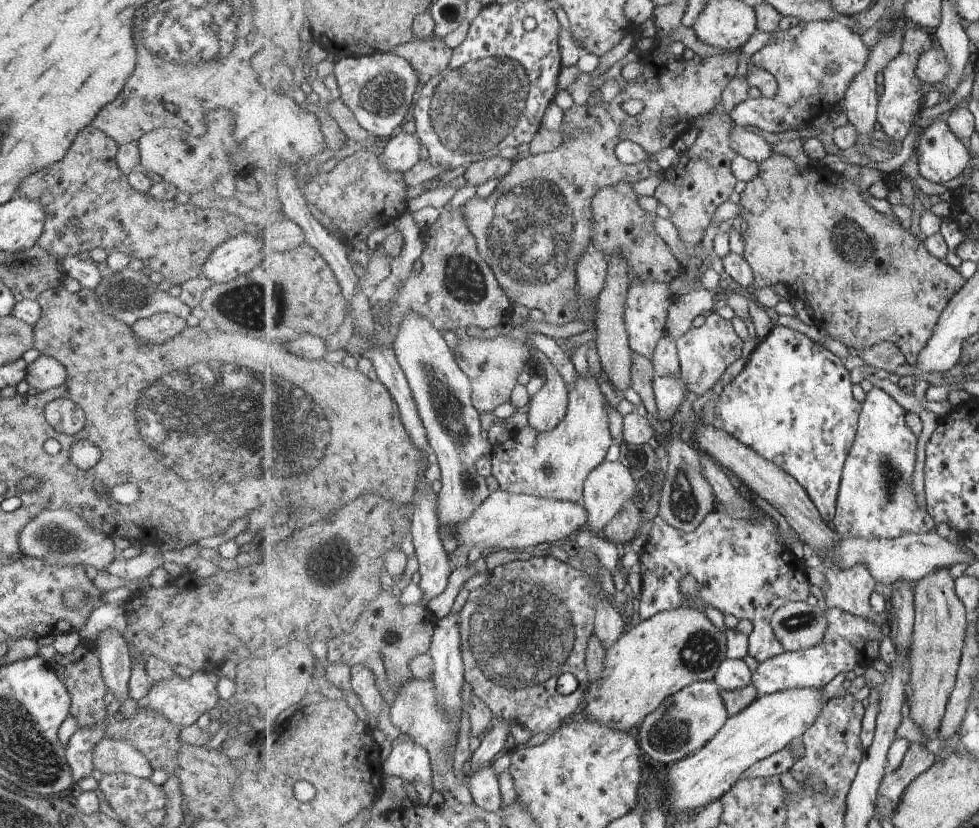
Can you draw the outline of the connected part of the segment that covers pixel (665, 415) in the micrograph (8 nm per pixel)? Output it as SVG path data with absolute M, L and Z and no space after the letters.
M681 375L679 377L657 376L654 380L654 393L661 423L662 421L669 422L673 418L673 414L677 412L684 396L690 395Z

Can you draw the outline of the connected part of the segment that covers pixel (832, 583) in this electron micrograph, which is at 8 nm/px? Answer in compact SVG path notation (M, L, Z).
M856 564L850 569L839 571L824 567L823 571L826 583L822 591L827 608L840 608L845 612L871 619L879 627L888 629L883 624L882 615L870 603L876 578L866 564Z

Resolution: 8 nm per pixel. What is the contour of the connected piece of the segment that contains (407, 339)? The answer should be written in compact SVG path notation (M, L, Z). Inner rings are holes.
M409 311L402 318L394 351L407 375L419 414L427 429L430 450L437 456L441 468L442 489L438 493L438 526L450 562L455 566L454 561L458 552L462 550L462 545L454 533L490 496L485 477L477 472L475 466L490 444L481 430L480 412L471 404L471 380L459 368L449 344L445 342L441 333L430 318Z

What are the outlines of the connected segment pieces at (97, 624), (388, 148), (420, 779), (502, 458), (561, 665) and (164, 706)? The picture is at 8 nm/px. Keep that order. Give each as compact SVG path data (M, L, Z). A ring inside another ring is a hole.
M100 605L96 609L93 609L87 616L85 624L77 631L77 634L80 636L81 641L86 643L92 643L94 636L105 629L115 629L120 632L124 631L124 626L126 625L126 614L122 608L116 607L114 605Z
M399 133L391 138L379 155L382 165L391 172L402 172L405 174L421 161L421 140L417 133Z
M411 740L392 742L391 752L383 762L383 772L407 780L419 790L425 804L433 790L432 760L428 750Z
M589 370L570 384L569 395L565 418L552 431L538 431L528 424L514 431L511 440L493 446L491 474L500 482L501 489L546 499L583 502L585 481L603 464L614 442L609 432L605 396Z
M552 554L544 557L515 558L510 563L499 565L491 572L491 576L485 585L471 590L466 603L460 612L460 627L462 632L462 647L464 652L464 663L466 664L466 680L472 686L475 696L483 699L501 718L514 719L518 724L532 730L533 734L545 732L551 736L562 726L563 722L583 704L585 693L590 688L590 678L586 667L586 652L588 642L595 636L594 626L598 610L598 596L596 595L596 584L594 580L582 570L571 566L568 561L561 561ZM563 672L570 672L577 678L578 687L569 695L557 692L557 677Z
M198 670L187 678L173 677L157 685L151 684L141 701L144 702L144 707L149 710L157 710L158 714L181 729L193 724L203 712L209 712L217 706L216 682L218 677L219 675L214 670Z

